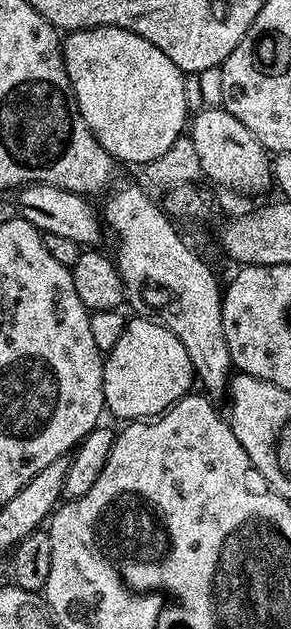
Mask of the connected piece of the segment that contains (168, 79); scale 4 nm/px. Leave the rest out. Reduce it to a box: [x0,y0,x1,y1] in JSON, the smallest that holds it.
[63,27,191,164]

